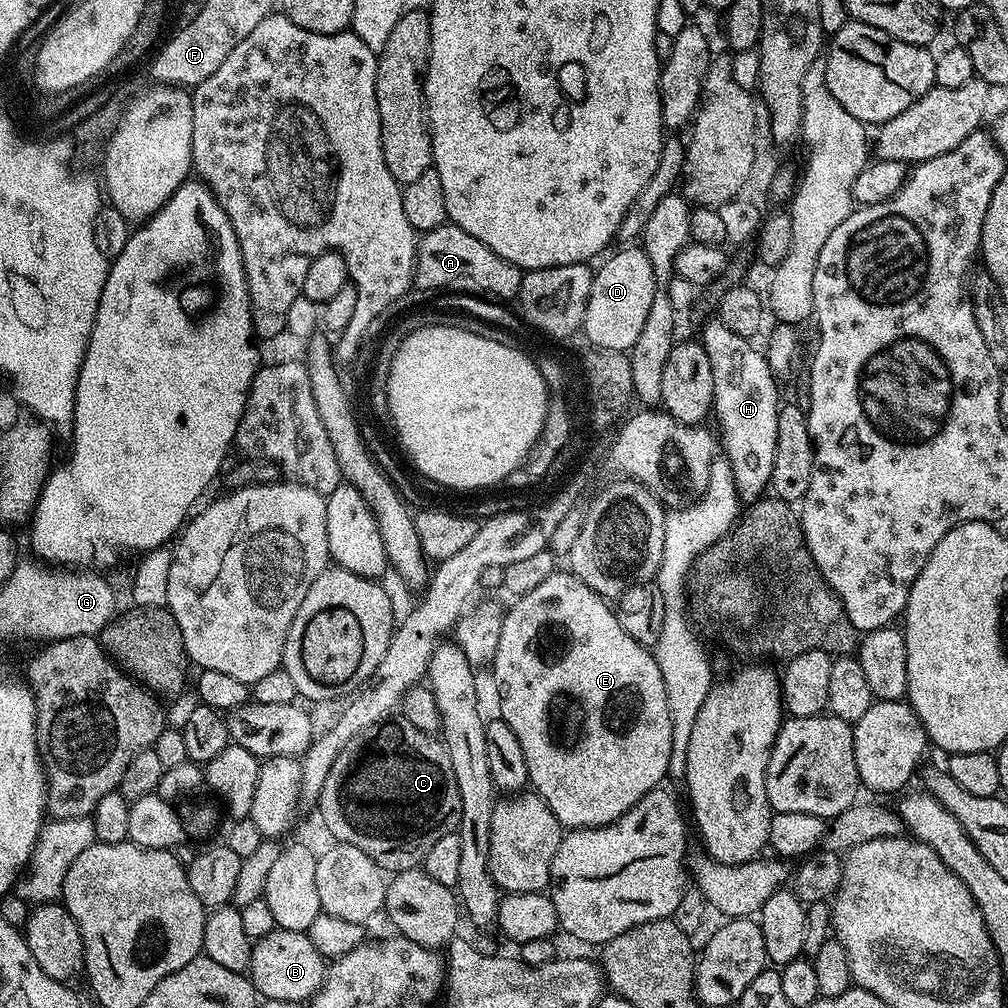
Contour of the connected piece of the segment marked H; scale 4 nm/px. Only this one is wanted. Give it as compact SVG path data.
M712 318L712 321L705 324L700 343L706 351L713 373L715 398L712 412L718 420L721 432L720 446L731 466L739 499L750 504L765 493L772 479L774 450L777 449L777 410L780 405L776 386L778 380L766 360L765 353L759 347L754 347L751 339L727 329L719 318Z

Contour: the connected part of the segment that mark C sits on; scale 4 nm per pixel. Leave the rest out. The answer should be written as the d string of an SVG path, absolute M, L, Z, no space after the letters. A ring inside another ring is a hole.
M389 718L384 723L370 726L368 730L355 735L350 742L346 743L329 769L325 785L322 786L318 808L320 808L320 820L324 823L325 830L333 836L331 838L333 841L358 846L358 850L362 850L362 854L370 854L370 858L374 858L376 865L383 868L388 874L421 867L426 853L432 849L434 842L438 842L438 838L446 838L446 834L457 831L462 818L462 798L458 798L458 782L454 779L454 766L450 766L450 754L447 748L433 733L418 730L403 718Z

